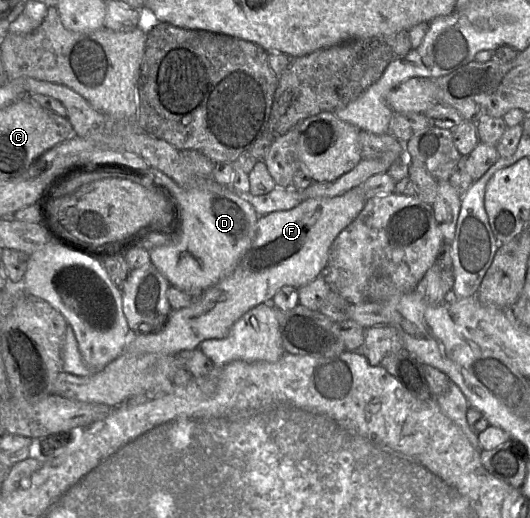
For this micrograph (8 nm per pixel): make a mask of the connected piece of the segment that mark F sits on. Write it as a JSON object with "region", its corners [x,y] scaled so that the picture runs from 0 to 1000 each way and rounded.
{"region":[[[670,361],[634,380],[583,382],[551,403],[489,417],[479,467],[443,521],[381,564],[368,585],[325,600],[298,639],[247,645],[234,680],[338,683],[375,672],[387,656],[426,651],[449,616],[492,585],[511,585],[530,554],[566,556],[608,531],[630,463],[691,388],[681,365]]]}

